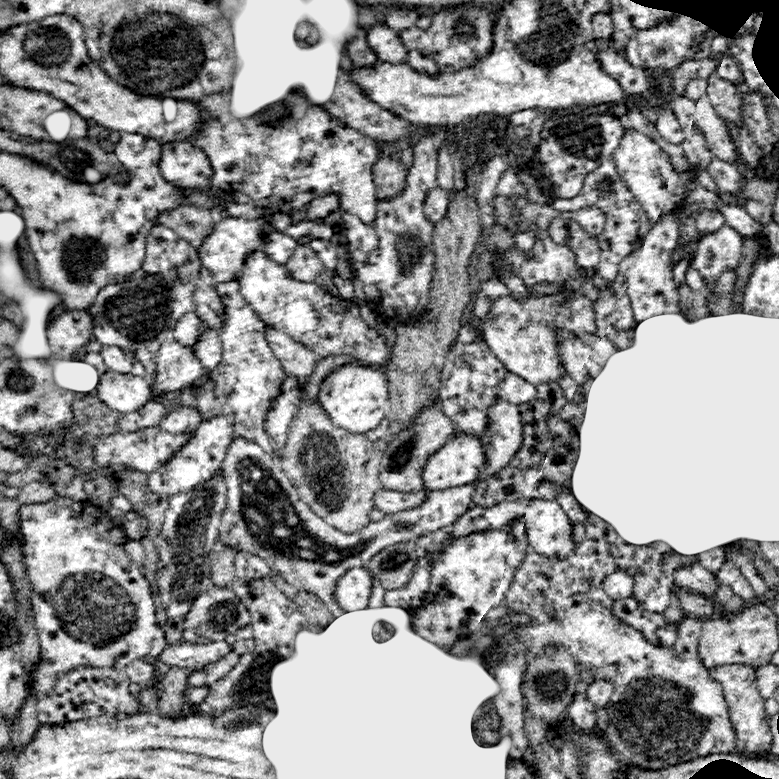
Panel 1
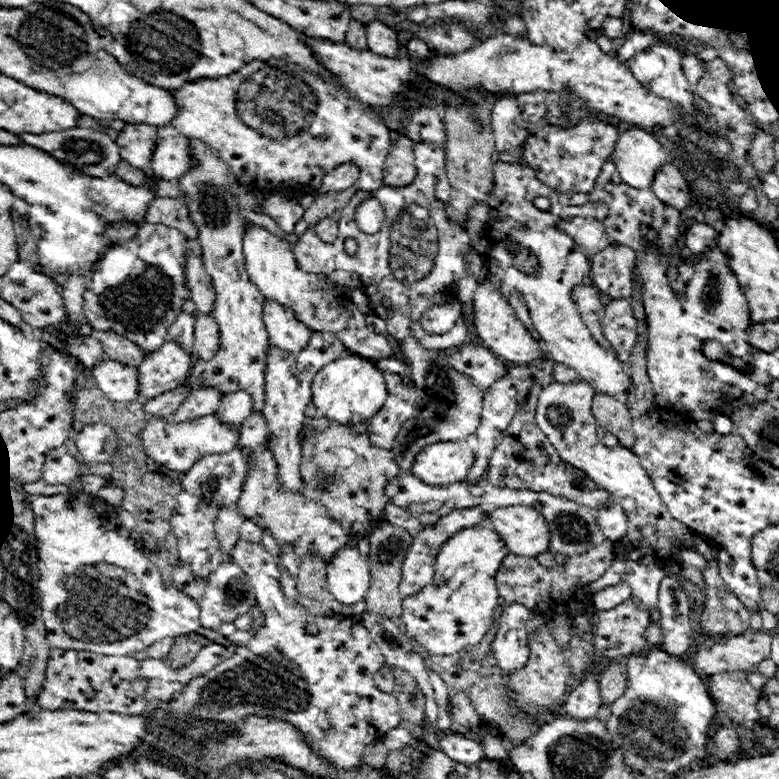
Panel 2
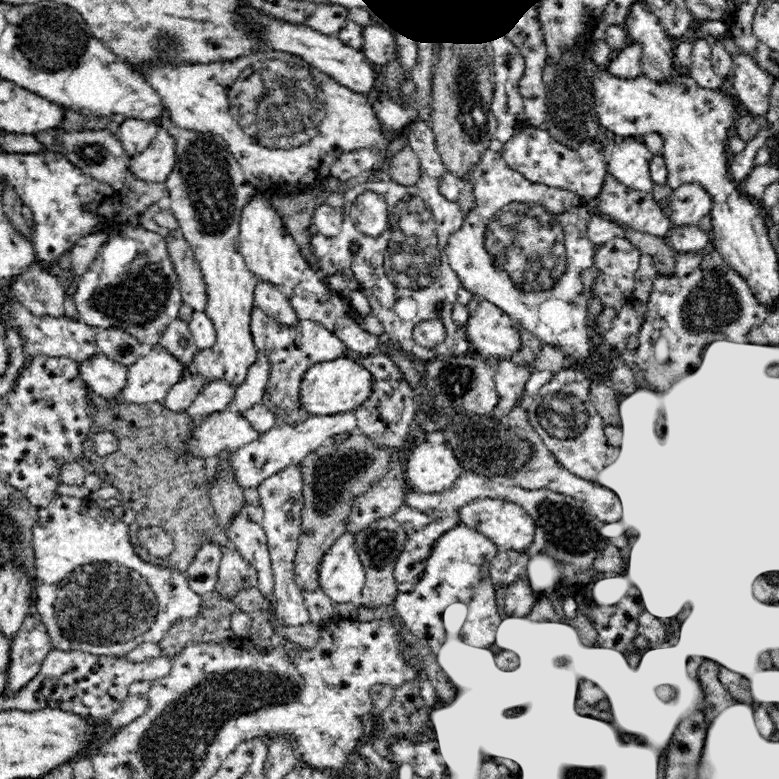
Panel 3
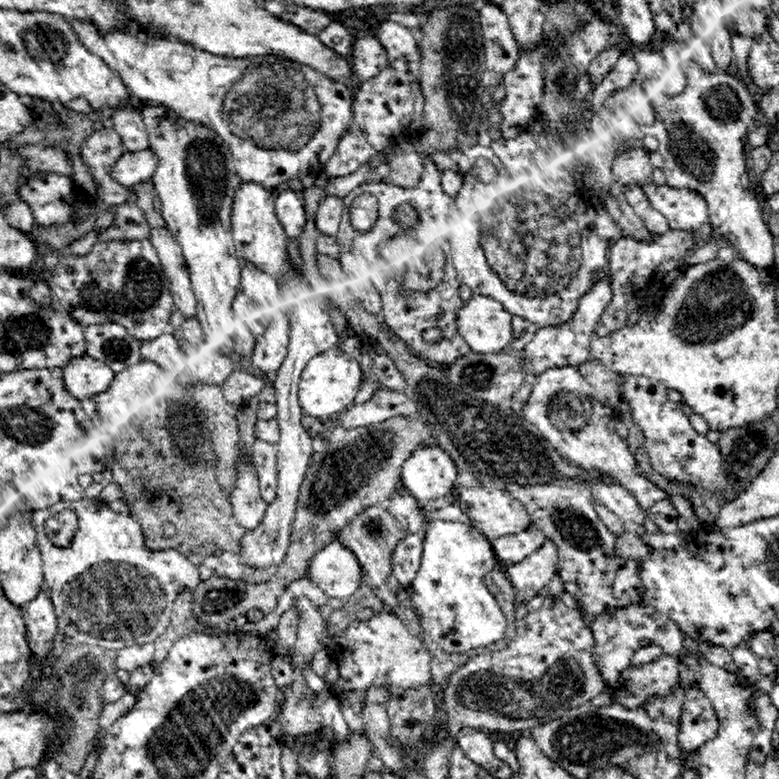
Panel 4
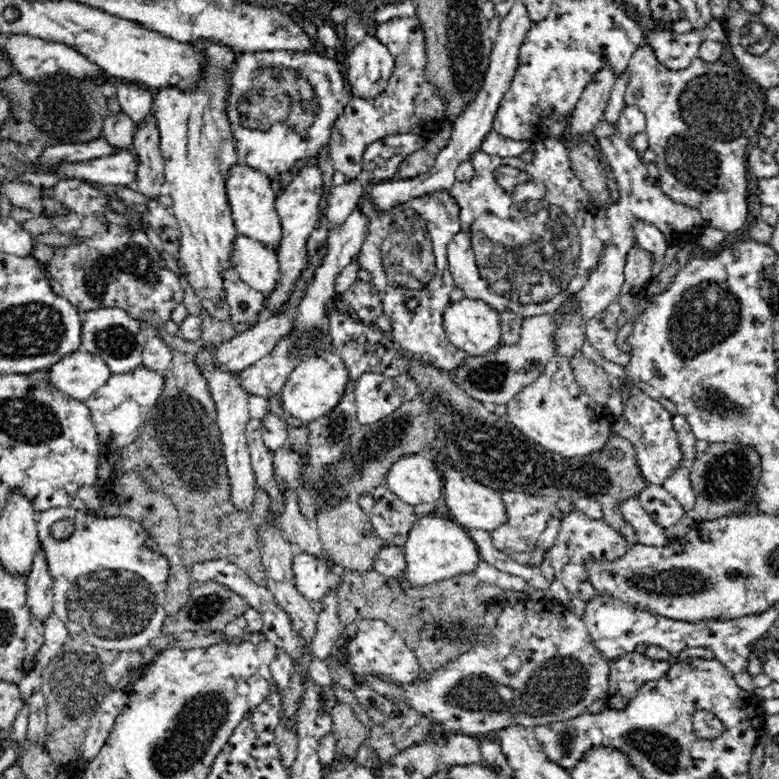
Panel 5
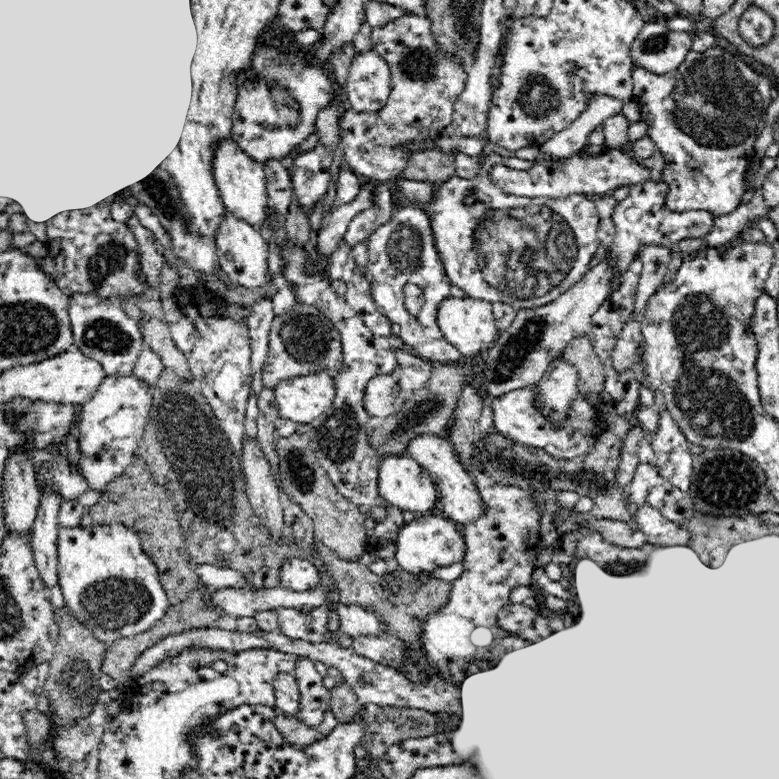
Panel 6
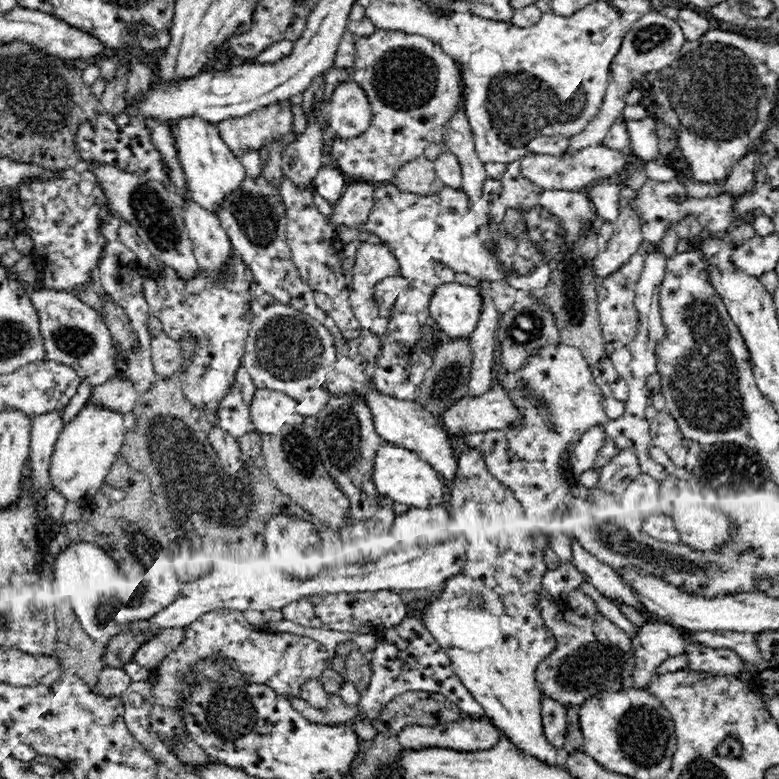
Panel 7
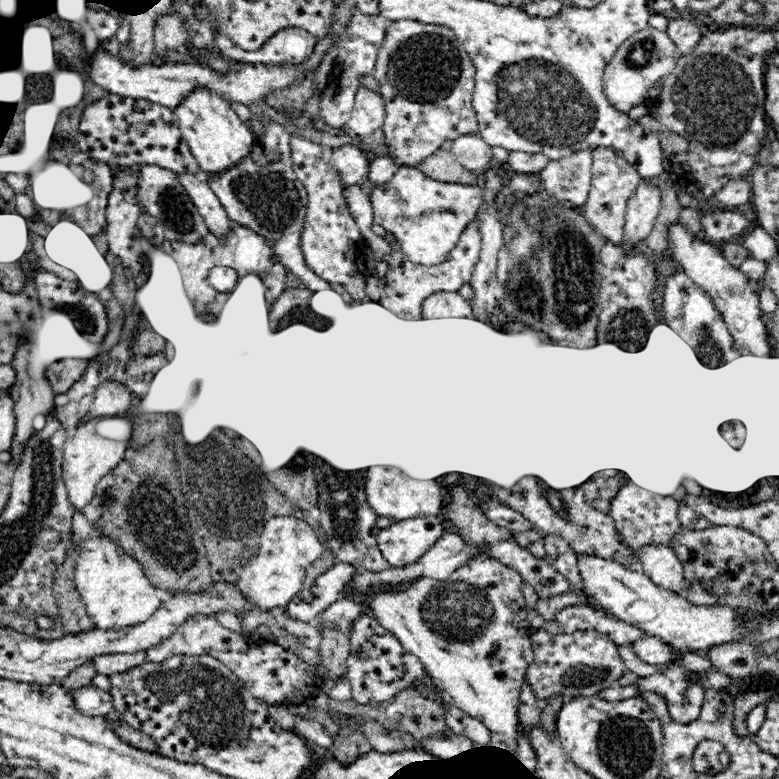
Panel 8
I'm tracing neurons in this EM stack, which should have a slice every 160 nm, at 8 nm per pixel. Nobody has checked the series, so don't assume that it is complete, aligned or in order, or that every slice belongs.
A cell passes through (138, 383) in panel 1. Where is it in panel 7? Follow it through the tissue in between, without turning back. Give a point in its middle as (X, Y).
(37, 389)

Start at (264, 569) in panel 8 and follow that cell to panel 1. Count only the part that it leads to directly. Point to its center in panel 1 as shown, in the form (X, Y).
(354, 588)

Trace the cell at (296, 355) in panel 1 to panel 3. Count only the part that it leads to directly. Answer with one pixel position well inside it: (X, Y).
(268, 297)

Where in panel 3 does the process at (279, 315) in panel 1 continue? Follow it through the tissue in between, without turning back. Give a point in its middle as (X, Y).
(275, 258)

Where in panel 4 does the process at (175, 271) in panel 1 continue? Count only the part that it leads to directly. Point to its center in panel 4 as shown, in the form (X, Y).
(123, 283)

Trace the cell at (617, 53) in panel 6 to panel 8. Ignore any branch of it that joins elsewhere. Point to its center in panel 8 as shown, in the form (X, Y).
(539, 81)

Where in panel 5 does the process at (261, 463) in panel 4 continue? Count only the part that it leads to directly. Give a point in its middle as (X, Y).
(262, 457)

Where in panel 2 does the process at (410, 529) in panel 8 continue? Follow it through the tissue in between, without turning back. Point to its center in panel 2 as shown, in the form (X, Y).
(454, 613)

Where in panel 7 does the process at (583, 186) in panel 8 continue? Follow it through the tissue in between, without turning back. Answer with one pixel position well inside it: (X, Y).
(653, 42)

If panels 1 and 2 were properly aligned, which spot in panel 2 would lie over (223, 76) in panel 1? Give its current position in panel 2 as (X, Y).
(227, 68)

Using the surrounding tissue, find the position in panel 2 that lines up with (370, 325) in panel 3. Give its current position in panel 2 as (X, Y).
(370, 325)

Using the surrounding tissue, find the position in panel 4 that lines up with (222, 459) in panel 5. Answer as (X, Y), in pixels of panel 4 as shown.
(227, 455)

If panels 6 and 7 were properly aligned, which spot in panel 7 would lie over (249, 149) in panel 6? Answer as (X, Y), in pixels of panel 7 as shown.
(232, 161)

